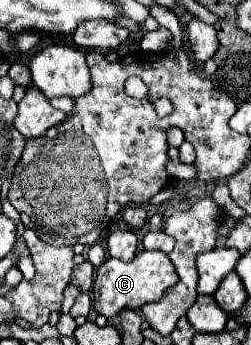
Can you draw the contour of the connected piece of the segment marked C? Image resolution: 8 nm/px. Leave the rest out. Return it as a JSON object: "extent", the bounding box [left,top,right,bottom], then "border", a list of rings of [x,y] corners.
{"extent":[94,250,178,318],"border":[[[144,250],[144,252],[136,254],[136,258],[132,262],[128,262],[128,264],[120,262],[116,258],[108,258],[96,270],[94,286],[100,286],[100,294],[94,300],[94,308],[96,308],[98,314],[102,314],[106,318],[116,316],[124,308],[138,310],[140,306],[144,306],[148,302],[160,300],[164,290],[174,286],[176,280],[178,280],[178,274],[176,274],[174,266],[170,264],[170,258],[160,250],[150,250],[150,252]]]}

